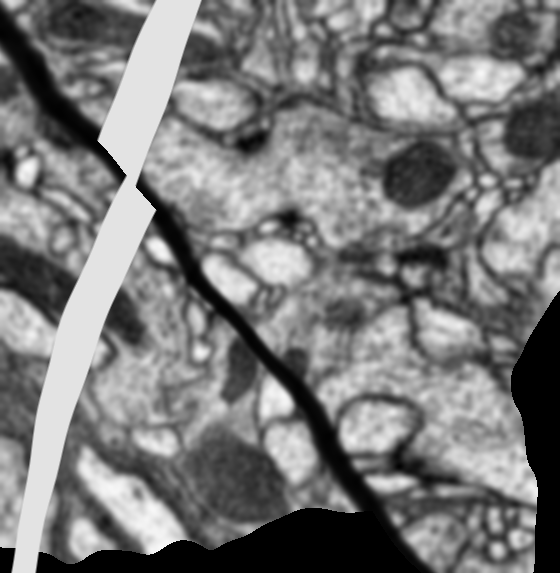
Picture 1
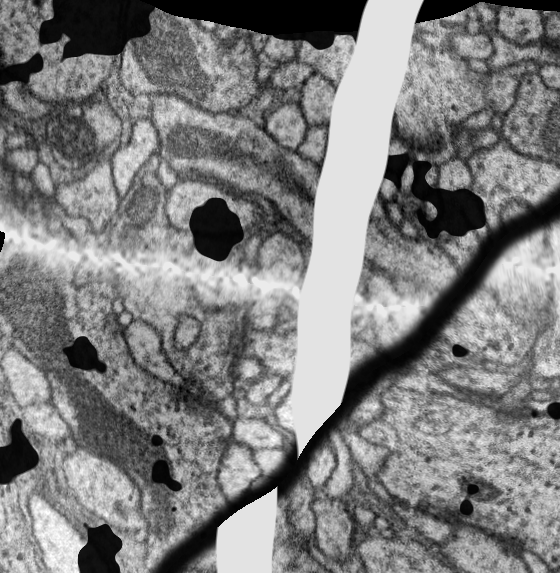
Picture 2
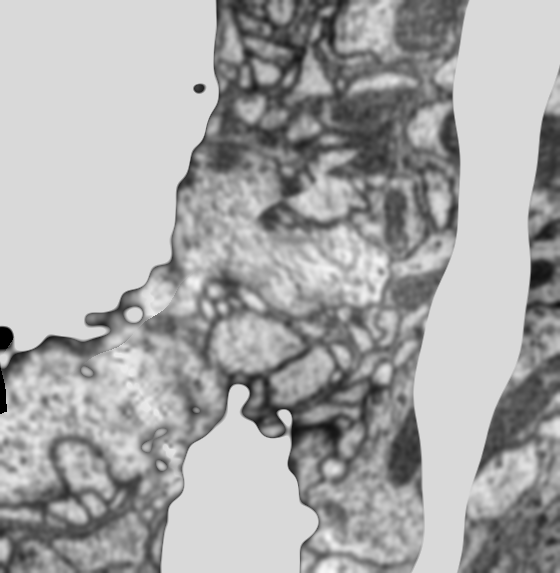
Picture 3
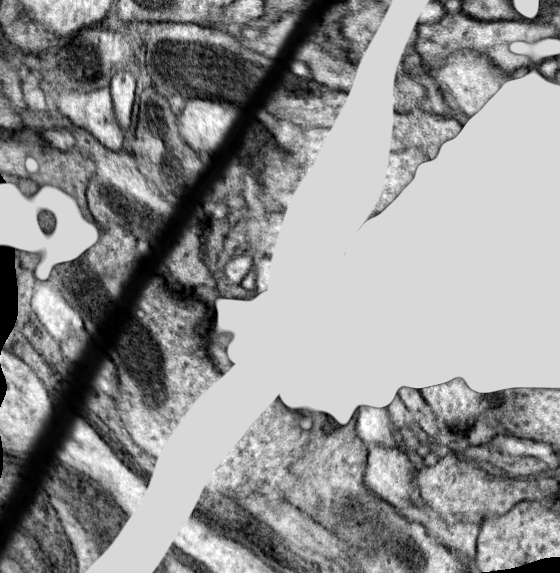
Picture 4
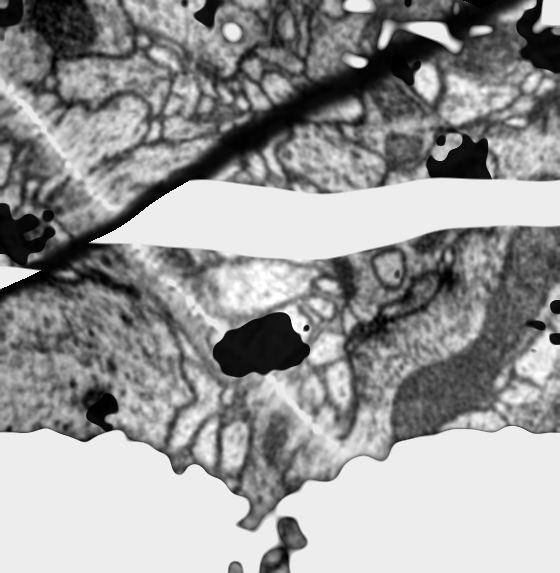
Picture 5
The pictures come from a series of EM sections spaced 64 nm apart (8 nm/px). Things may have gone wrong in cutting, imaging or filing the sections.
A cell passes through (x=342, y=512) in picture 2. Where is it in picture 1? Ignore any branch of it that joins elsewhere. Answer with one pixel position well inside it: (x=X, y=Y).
(x=291, y=445)

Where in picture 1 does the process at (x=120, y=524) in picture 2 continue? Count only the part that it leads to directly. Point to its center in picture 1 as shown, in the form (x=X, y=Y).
(x=20, y=324)

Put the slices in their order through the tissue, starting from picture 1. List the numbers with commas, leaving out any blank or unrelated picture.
1, 3, 4, 5, 2

